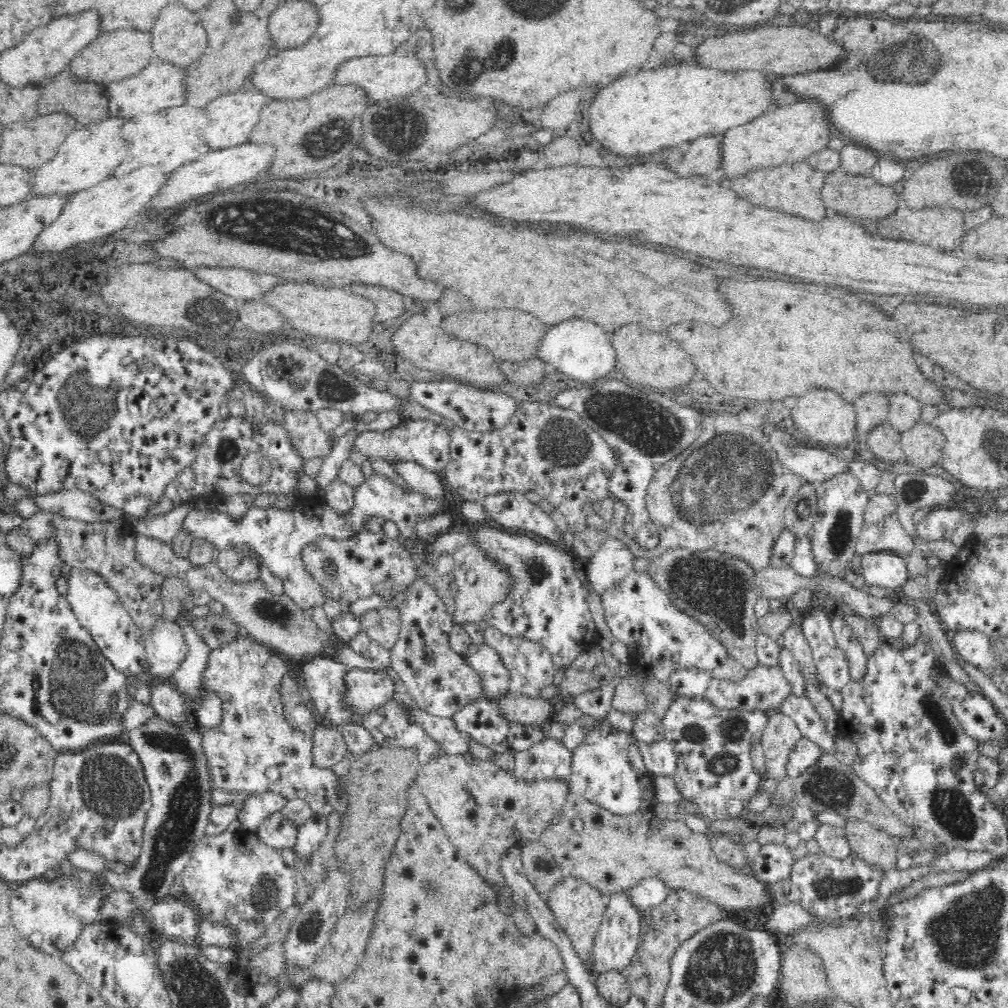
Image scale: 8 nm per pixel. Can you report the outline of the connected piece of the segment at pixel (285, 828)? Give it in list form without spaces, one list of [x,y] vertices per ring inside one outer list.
[[[279,812],[268,816],[262,824],[258,825],[257,833],[259,838],[272,848],[294,849],[298,839],[298,827],[292,822],[282,818]]]

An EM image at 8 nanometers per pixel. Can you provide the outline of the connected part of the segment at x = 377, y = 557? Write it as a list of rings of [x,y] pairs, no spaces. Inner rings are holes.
[[[362,530],[350,538],[334,541],[320,537],[314,542],[304,543],[302,550],[307,572],[322,585],[331,597],[343,597],[350,603],[368,598],[372,594],[394,594],[396,588],[413,584],[416,580],[414,560],[410,552],[384,532]]]

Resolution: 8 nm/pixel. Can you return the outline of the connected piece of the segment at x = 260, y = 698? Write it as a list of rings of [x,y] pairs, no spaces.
[[[251,638],[242,639],[220,649],[211,649],[199,676],[202,689],[211,691],[222,702],[221,719],[216,727],[203,728],[204,749],[215,788],[243,790],[260,794],[268,791],[284,793],[288,798],[302,798],[315,814],[346,814],[350,810],[353,780],[351,773],[336,772],[332,765],[320,765],[314,759],[314,738],[297,730],[284,713],[280,686],[288,675],[286,662],[273,651]]]

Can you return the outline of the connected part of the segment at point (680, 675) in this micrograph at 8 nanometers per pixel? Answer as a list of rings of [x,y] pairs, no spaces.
[[[682,668],[668,681],[668,685],[677,696],[692,699],[704,698],[711,682],[711,673],[698,668]]]

